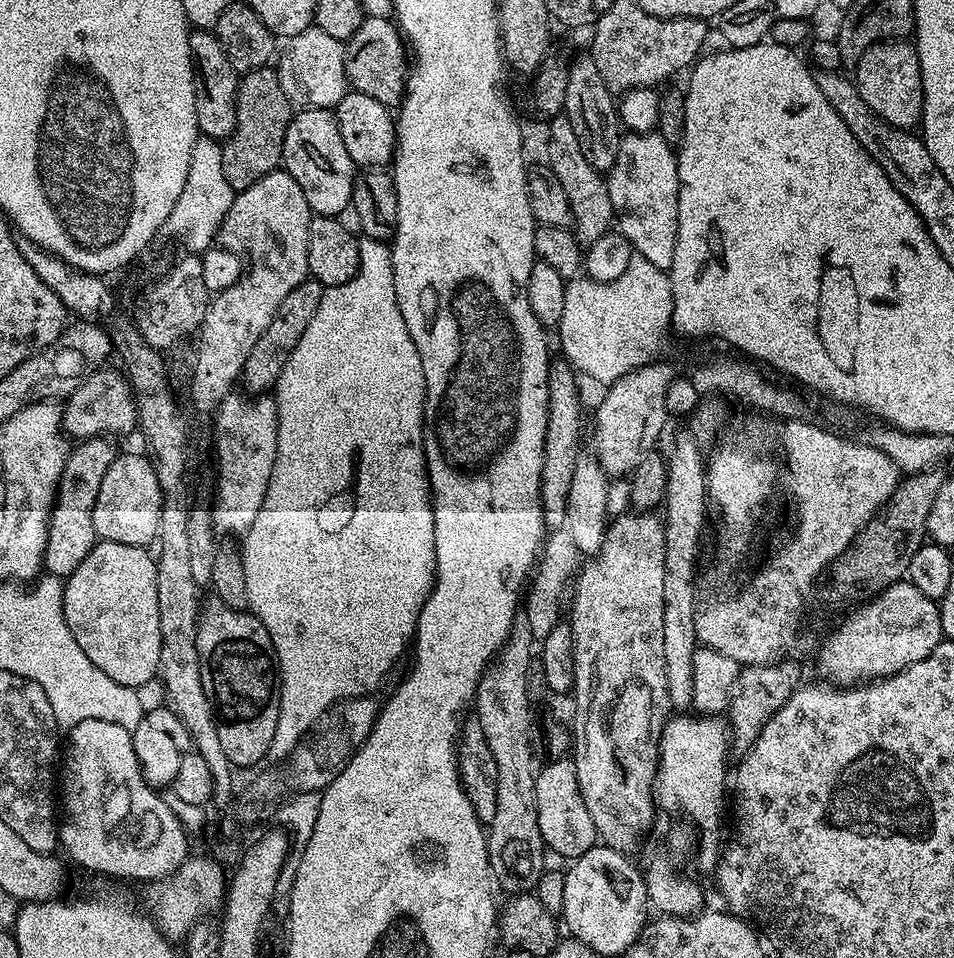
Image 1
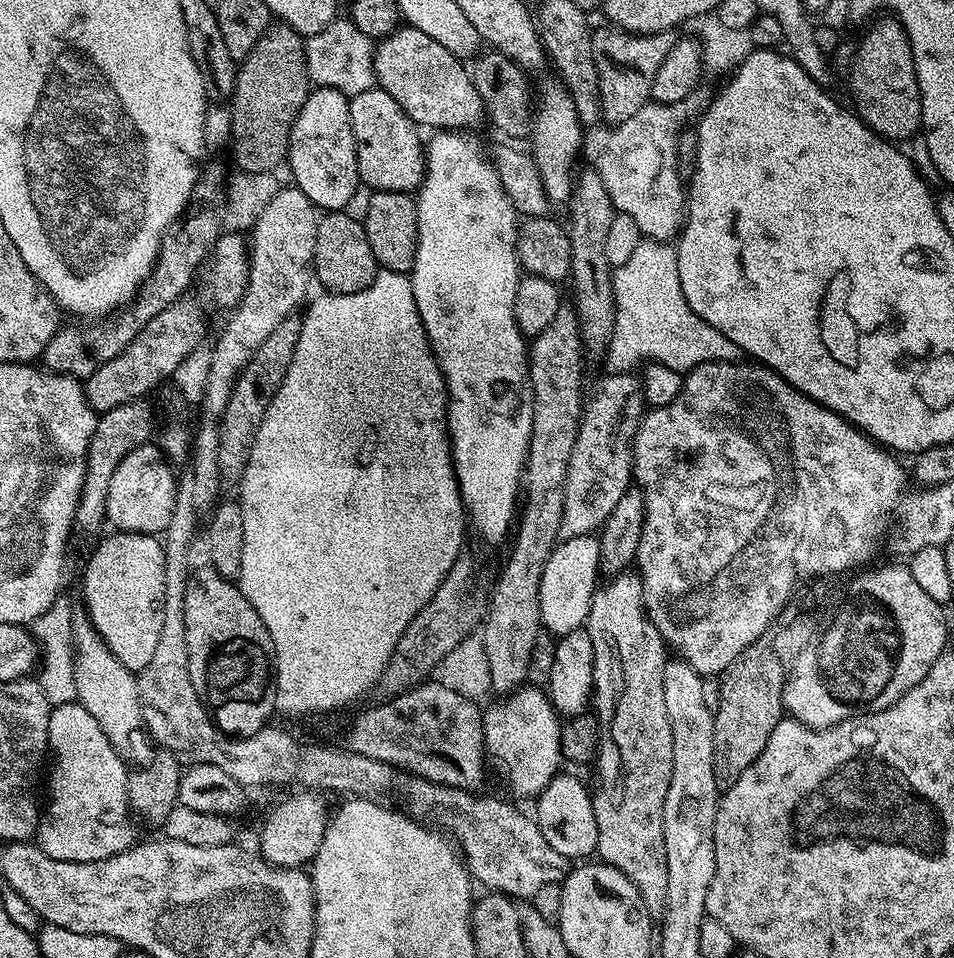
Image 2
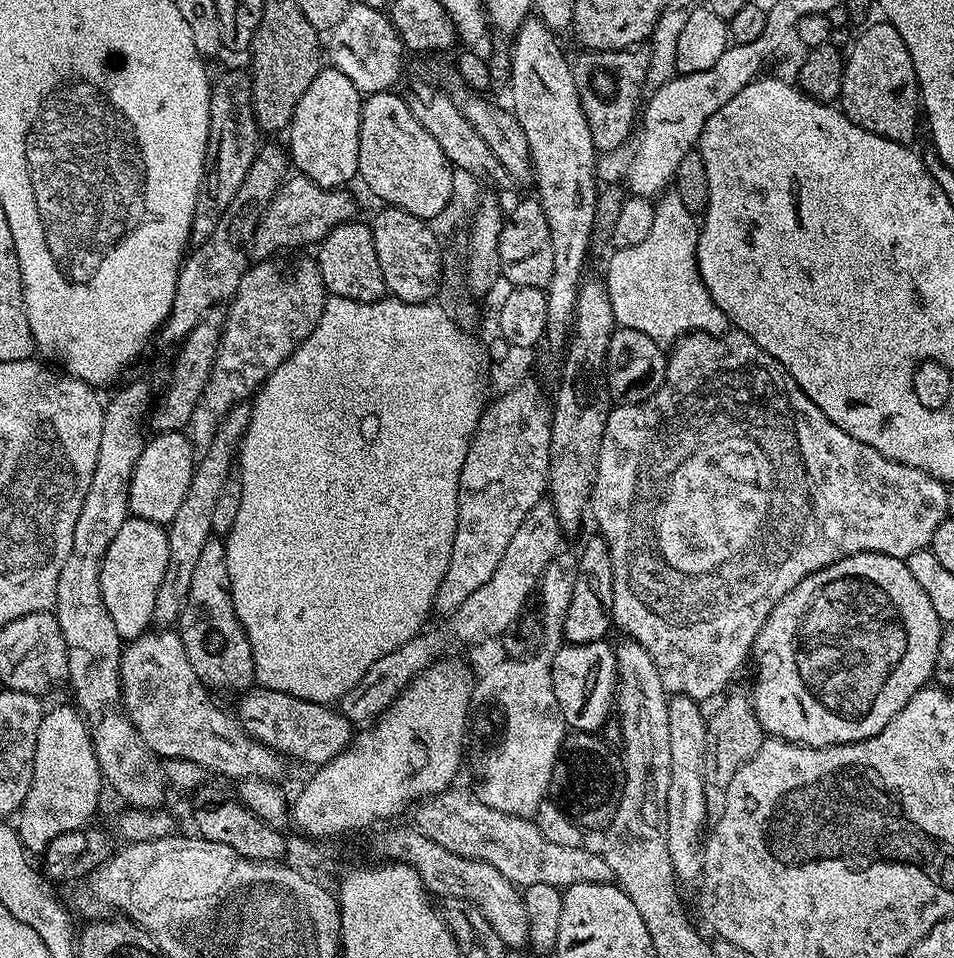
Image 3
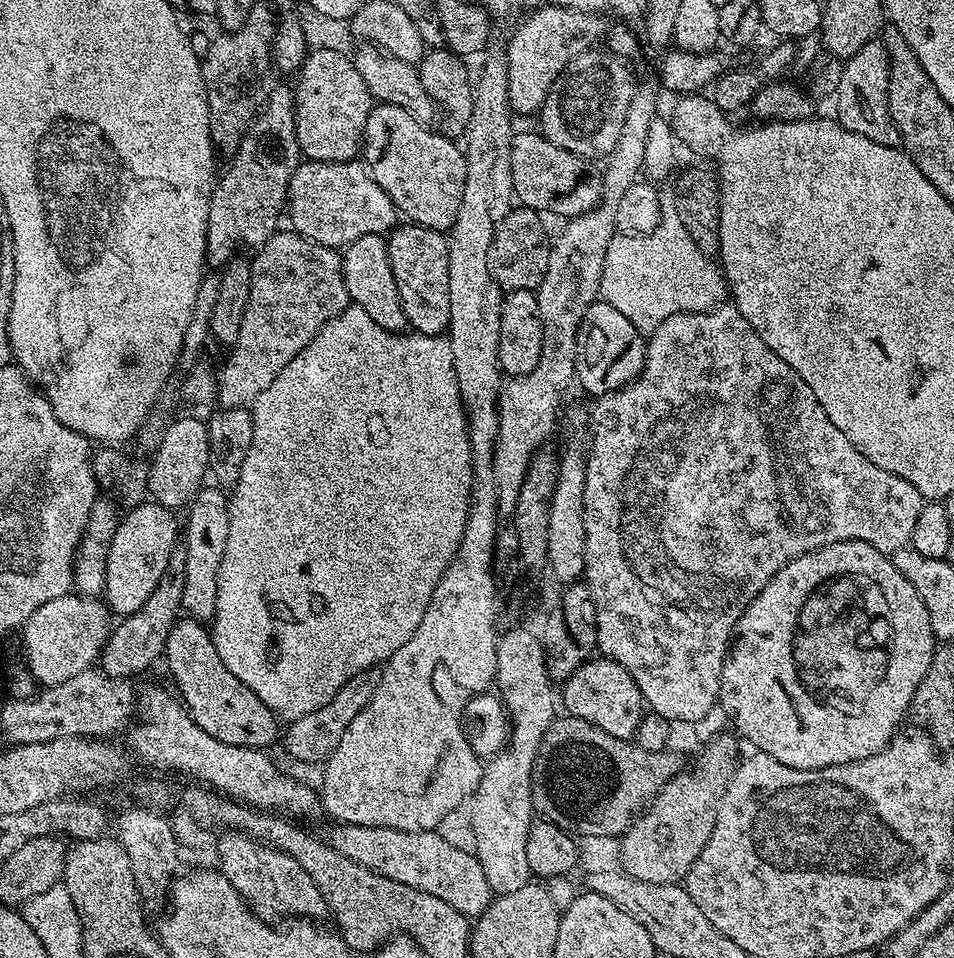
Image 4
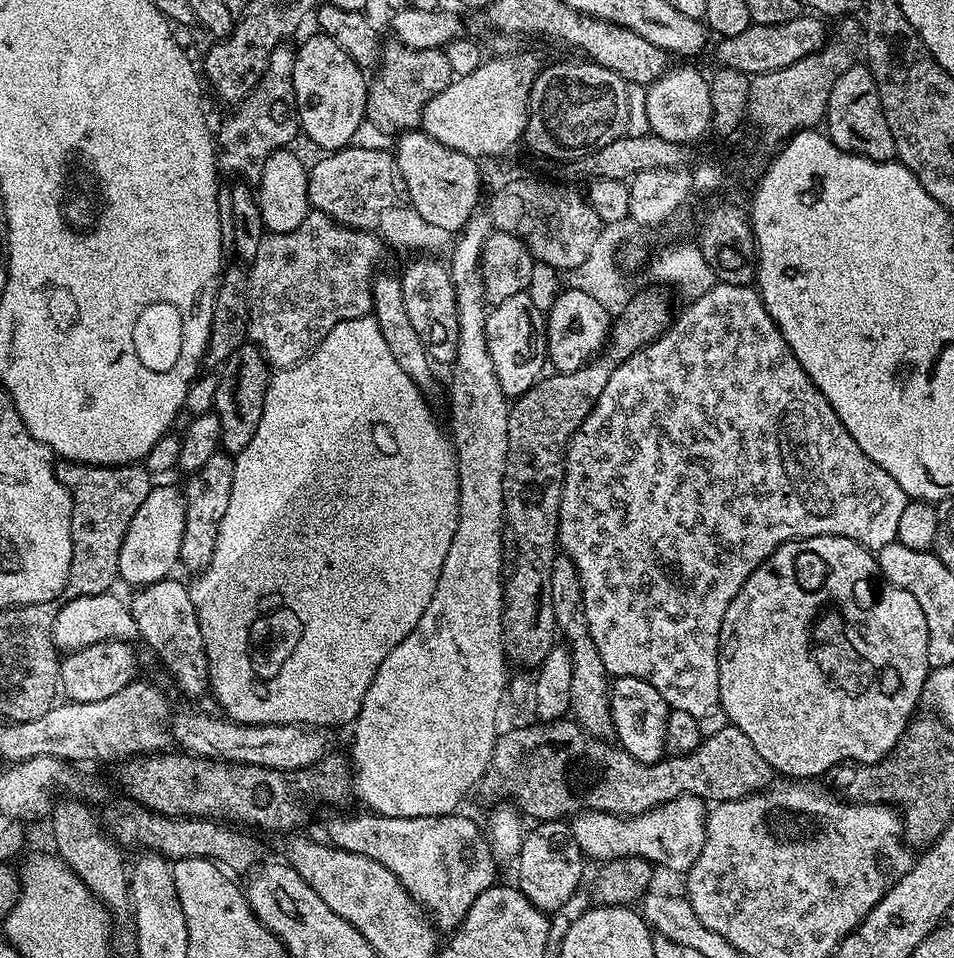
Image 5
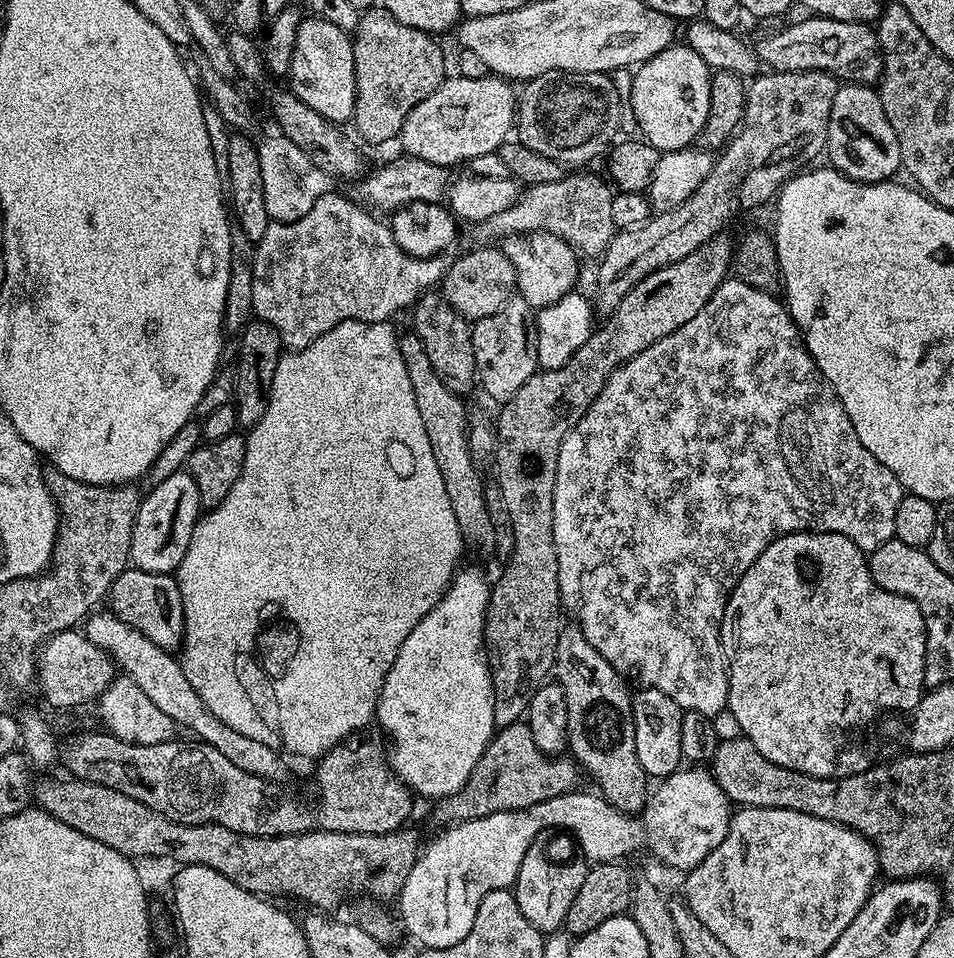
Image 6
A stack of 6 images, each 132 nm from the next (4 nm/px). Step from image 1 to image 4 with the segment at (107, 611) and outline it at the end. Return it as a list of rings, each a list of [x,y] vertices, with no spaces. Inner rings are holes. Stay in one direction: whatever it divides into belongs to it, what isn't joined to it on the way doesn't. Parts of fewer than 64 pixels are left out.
[[[145,502],[127,509],[119,517],[113,541],[110,542],[102,595],[109,609],[115,615],[117,612],[117,617],[123,618],[142,610],[142,606],[146,606],[146,598],[154,594],[154,586],[162,582],[170,554],[178,547],[178,520],[172,516],[175,516],[173,509]]]

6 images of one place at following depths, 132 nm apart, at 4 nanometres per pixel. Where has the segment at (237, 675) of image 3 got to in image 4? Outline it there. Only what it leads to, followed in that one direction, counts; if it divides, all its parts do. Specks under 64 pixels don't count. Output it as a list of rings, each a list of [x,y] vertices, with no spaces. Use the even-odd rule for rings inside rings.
[[[219,486],[201,487],[186,509],[188,517],[182,520],[182,547],[186,550],[186,578],[182,586],[182,608],[193,620],[211,621],[218,606],[218,570],[222,570],[222,558],[226,554],[226,538],[230,538],[229,493]]]

